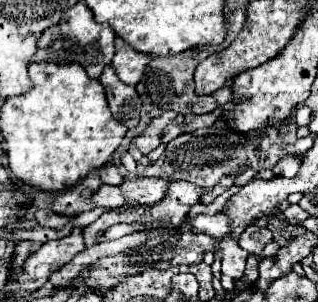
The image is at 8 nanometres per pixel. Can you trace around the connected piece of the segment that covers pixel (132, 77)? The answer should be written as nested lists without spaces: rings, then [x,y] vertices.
[[[116,38],[116,54],[114,54],[112,66],[116,70],[116,76],[124,84],[136,86],[138,80],[142,78],[142,72],[148,62],[150,62],[148,56],[132,50],[132,46],[128,46],[122,38]]]

